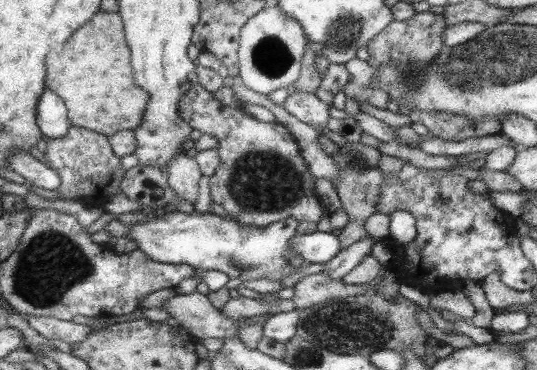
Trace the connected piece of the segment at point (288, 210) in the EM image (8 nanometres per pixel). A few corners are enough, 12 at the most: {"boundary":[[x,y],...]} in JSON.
{"boundary":[[199,85],[180,117],[219,144],[212,203],[241,225],[324,226],[283,124]]}

